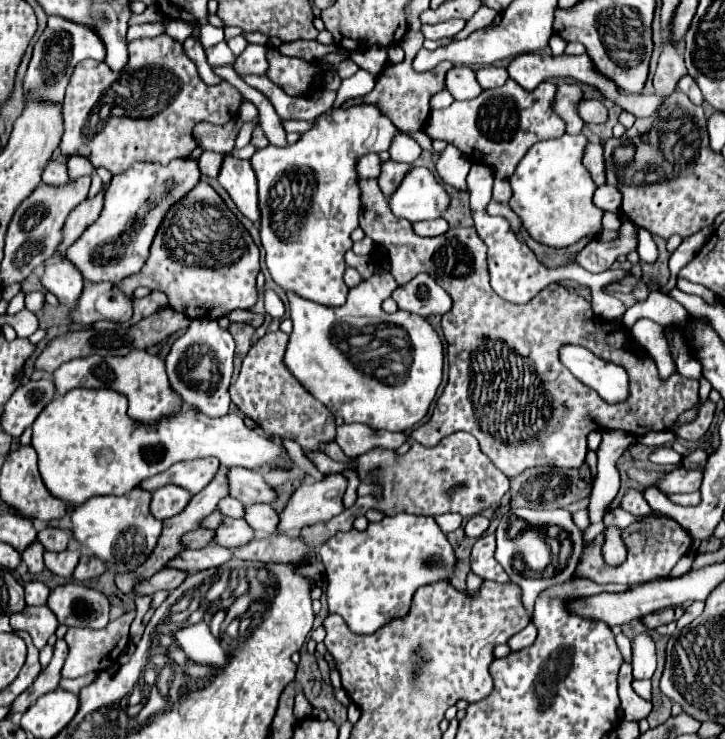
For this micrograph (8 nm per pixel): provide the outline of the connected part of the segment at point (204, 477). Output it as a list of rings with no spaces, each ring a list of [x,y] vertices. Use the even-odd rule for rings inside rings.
[[[212,457],[194,459],[194,461],[186,461],[186,463],[182,461],[182,463],[166,469],[166,473],[158,473],[154,477],[148,477],[138,487],[152,493],[158,487],[172,483],[172,485],[184,487],[186,491],[190,491],[194,495],[194,493],[200,493],[200,489],[204,489],[212,481],[218,467],[220,467],[218,459],[212,459]]]

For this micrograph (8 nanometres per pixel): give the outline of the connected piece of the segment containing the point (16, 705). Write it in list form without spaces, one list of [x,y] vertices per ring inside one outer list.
[[[58,639],[56,647],[54,647],[52,661],[40,671],[34,685],[30,685],[30,689],[26,689],[26,693],[22,693],[22,697],[18,697],[18,701],[12,703],[12,715],[14,713],[24,713],[38,697],[42,697],[44,693],[50,693],[50,691],[54,691],[58,687],[60,669],[62,669],[62,665],[66,661],[66,655],[68,655],[68,645],[66,645],[64,639]]]

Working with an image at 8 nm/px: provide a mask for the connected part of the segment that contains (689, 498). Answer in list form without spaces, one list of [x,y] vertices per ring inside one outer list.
[[[698,491],[686,493],[686,495],[668,495],[668,497],[678,505],[698,505],[700,503],[700,493]]]

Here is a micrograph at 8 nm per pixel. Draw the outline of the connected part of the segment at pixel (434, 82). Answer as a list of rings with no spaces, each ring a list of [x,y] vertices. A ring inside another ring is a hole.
[[[412,17],[410,19],[410,31],[406,33],[406,37],[402,39],[399,46],[405,52],[405,58],[398,65],[388,65],[376,79],[374,89],[358,99],[350,99],[344,105],[346,107],[354,107],[354,105],[362,105],[362,103],[374,103],[382,115],[390,117],[390,121],[400,129],[400,131],[420,131],[422,125],[426,123],[428,115],[430,115],[430,97],[438,91],[444,89],[444,69],[432,69],[432,71],[424,71],[424,73],[416,73],[412,67],[414,55],[423,47],[425,40],[420,25],[416,23],[418,19]],[[412,41],[412,43],[410,43]]]

